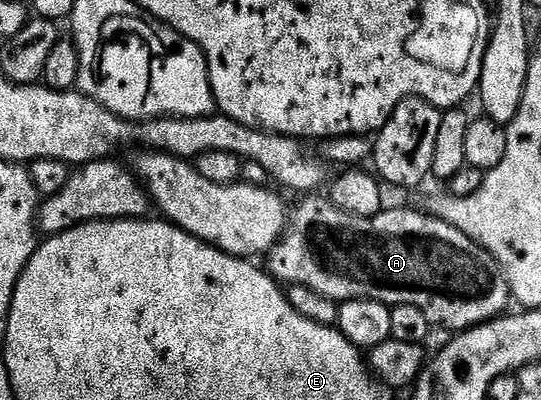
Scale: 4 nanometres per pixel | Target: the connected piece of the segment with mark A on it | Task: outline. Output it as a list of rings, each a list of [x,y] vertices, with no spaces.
[[[320,196],[301,197],[304,199],[296,207],[294,205],[291,207],[288,225],[284,228],[284,235],[277,240],[275,246],[266,255],[266,261],[268,261],[266,269],[277,282],[288,286],[302,284],[306,288],[314,288],[314,292],[318,292],[338,304],[346,300],[358,300],[359,298],[385,302],[390,307],[398,304],[414,304],[414,308],[422,308],[422,312],[426,312],[426,320],[430,325],[434,328],[445,326],[446,329],[452,330],[448,332],[459,332],[469,330],[471,326],[481,326],[483,322],[491,322],[493,318],[501,317],[509,309],[510,291],[508,281],[505,280],[504,273],[500,270],[498,263],[488,255],[488,251],[479,242],[470,240],[470,236],[466,236],[458,228],[443,222],[441,218],[435,217],[428,212],[419,214],[416,210],[388,210],[388,208],[381,209],[380,213],[375,214],[372,218],[359,218],[353,214],[342,212],[327,197],[316,197]]]

